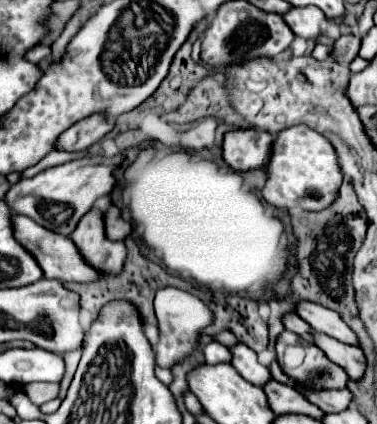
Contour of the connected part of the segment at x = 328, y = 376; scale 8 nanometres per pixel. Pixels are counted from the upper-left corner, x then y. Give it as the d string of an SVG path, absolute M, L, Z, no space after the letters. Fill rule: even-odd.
M287 330L277 338L277 362L283 372L295 380L297 388L347 388L349 382L347 372L343 372L343 368L339 368L335 362L327 360L327 356L323 356L323 350L315 348L315 342ZM287 348L303 350L305 356L299 366L285 364Z

